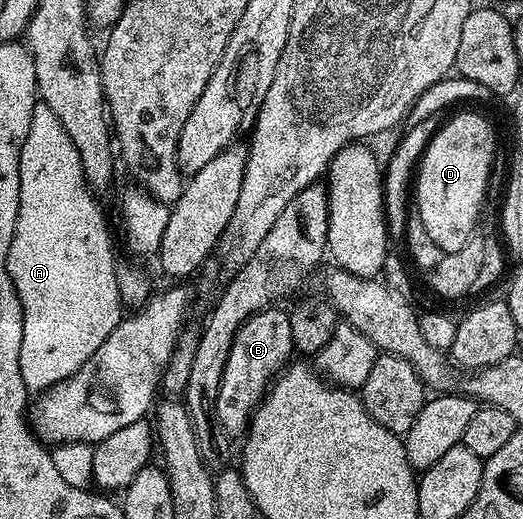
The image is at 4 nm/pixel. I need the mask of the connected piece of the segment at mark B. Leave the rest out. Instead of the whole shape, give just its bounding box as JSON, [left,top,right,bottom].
[215,308,294,435]

